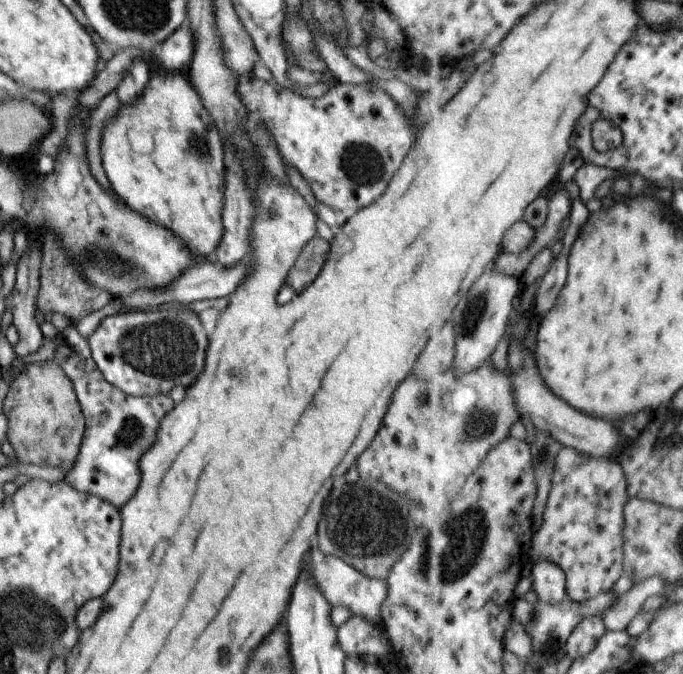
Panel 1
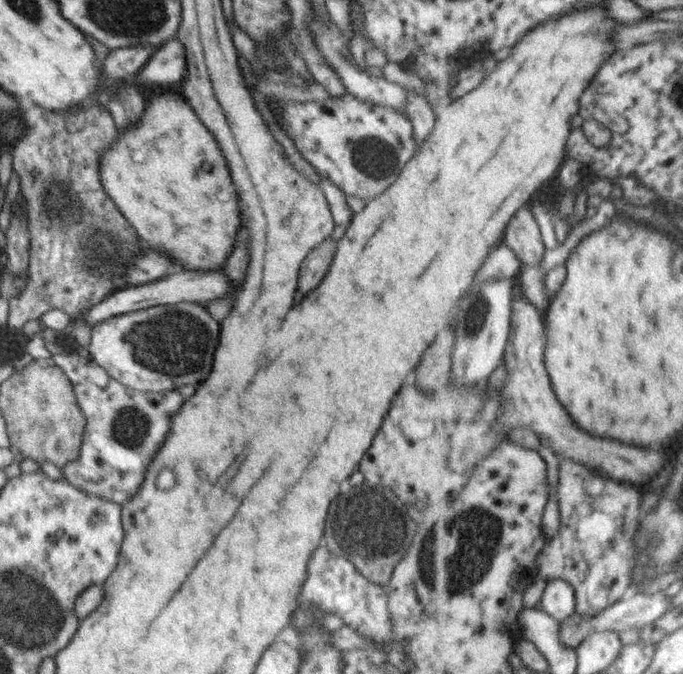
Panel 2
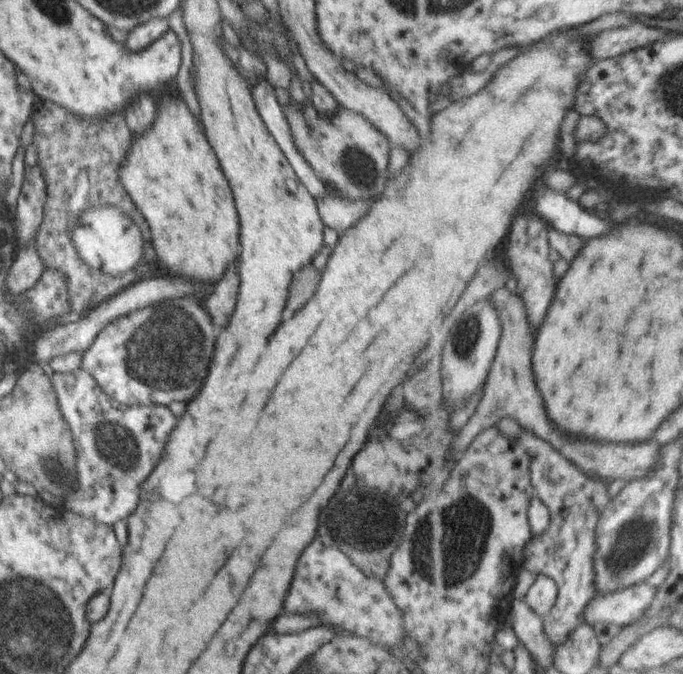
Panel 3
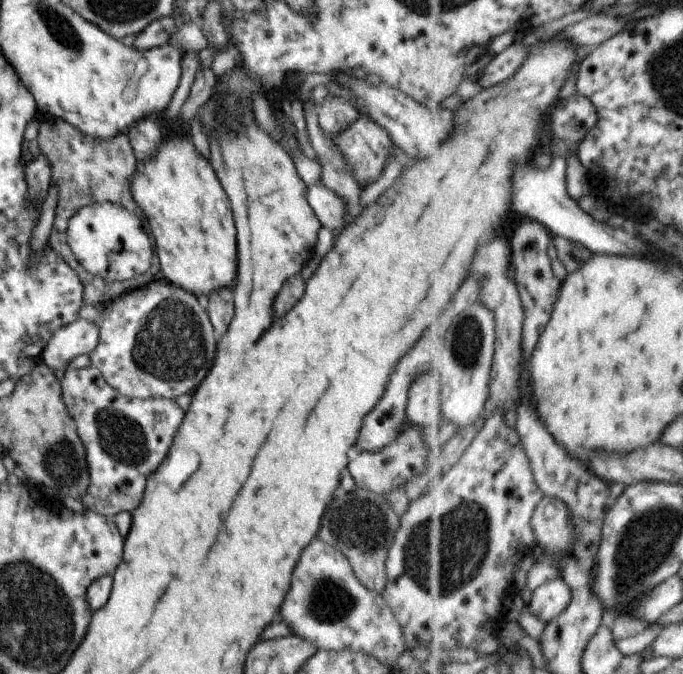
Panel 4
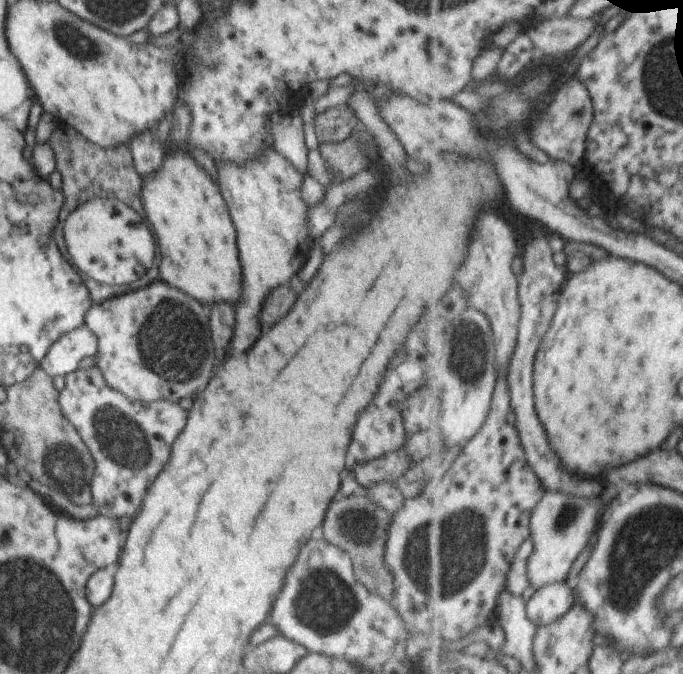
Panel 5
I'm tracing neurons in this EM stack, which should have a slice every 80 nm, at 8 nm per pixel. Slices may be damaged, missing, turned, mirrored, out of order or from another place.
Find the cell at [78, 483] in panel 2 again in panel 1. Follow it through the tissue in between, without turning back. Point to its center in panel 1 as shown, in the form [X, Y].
[118, 428]

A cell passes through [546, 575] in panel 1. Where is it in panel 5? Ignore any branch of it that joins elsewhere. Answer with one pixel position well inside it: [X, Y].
[548, 604]

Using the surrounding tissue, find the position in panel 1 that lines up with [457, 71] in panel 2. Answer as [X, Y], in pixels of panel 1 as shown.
[450, 72]

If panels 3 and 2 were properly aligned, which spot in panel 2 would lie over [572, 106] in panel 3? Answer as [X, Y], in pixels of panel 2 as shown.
[573, 102]

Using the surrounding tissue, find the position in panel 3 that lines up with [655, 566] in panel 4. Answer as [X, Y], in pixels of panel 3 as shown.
[638, 571]

